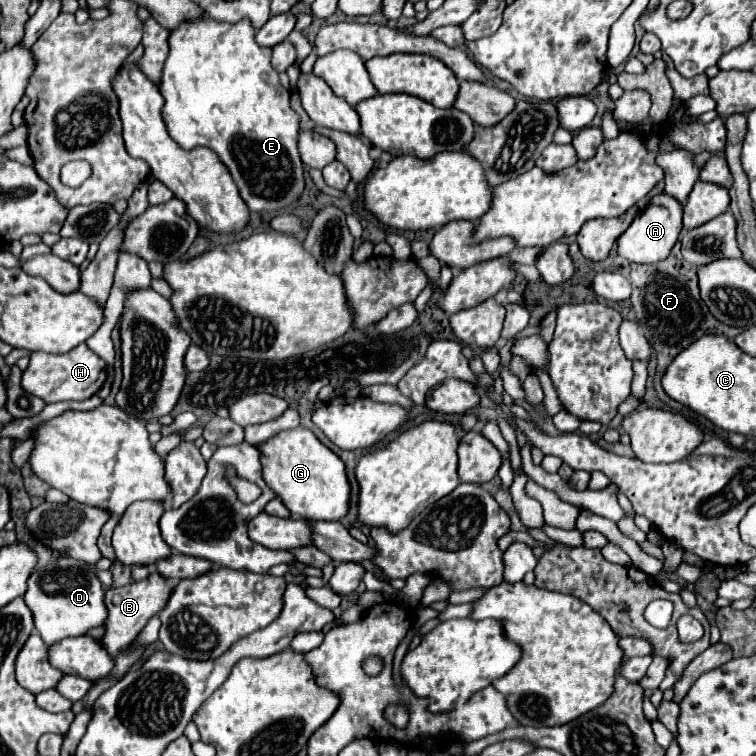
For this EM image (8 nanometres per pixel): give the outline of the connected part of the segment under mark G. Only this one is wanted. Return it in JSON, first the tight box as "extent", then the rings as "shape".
{"extent":[260,427,350,521],"shape":[[[296,427],[276,433],[260,447],[262,479],[282,499],[282,503],[302,519],[338,521],[348,511],[350,485],[346,479],[344,463],[316,435],[306,427]]]}

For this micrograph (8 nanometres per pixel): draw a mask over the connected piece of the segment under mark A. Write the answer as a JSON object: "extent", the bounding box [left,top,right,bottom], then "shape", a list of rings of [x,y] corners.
{"extent":[618,199,682,263],"shape":[[[676,199],[650,203],[618,239],[618,255],[630,263],[656,263],[668,255],[682,231],[682,205]]]}

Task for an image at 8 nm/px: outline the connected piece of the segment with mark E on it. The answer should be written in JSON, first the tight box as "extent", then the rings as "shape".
{"extent":[160,13,304,213],"shape":[[[206,13],[198,19],[188,19],[186,23],[180,23],[180,27],[172,29],[170,37],[168,37],[168,57],[166,57],[166,65],[162,69],[162,77],[160,77],[160,93],[164,97],[162,119],[168,127],[170,137],[176,143],[180,143],[184,149],[194,149],[196,145],[206,145],[206,147],[210,147],[218,153],[222,163],[228,167],[228,171],[230,171],[230,175],[232,175],[232,179],[234,179],[234,183],[240,191],[240,197],[244,199],[244,203],[248,205],[250,211],[258,211],[258,213],[260,211],[284,211],[284,209],[292,209],[298,203],[298,197],[302,195],[302,189],[304,189],[304,169],[302,169],[302,159],[300,159],[300,153],[298,153],[298,147],[296,147],[298,131],[300,131],[298,129],[300,117],[290,107],[290,93],[280,85],[278,73],[270,65],[272,49],[260,47],[254,41],[254,33],[256,33],[256,29],[252,27],[250,19],[242,19],[238,23],[228,23],[228,21],[216,21],[216,19],[208,17]]]}

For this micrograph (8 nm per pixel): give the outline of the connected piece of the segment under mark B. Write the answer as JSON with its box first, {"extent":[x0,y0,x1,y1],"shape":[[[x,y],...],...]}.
{"extent":[100,571,172,657],"shape":[[[152,571],[150,577],[144,581],[136,581],[136,583],[124,585],[124,587],[110,587],[104,597],[104,603],[108,607],[108,619],[104,621],[104,635],[100,637],[102,647],[112,657],[116,655],[116,651],[122,651],[124,647],[128,647],[128,643],[132,643],[132,639],[136,639],[136,635],[144,629],[146,621],[152,615],[156,615],[158,611],[162,611],[170,593],[172,593],[172,587],[156,571]]]}

